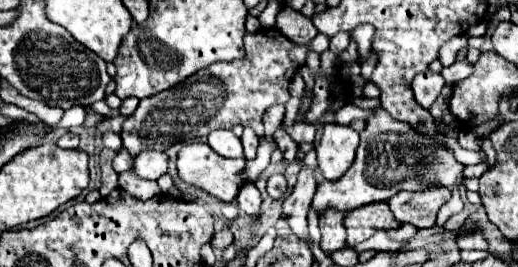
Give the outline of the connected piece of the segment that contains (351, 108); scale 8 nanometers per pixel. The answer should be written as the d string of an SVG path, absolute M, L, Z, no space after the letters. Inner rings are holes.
M350 103L335 113L336 122L343 125L349 125L353 120L367 119L371 116L373 116L372 109L362 109Z

